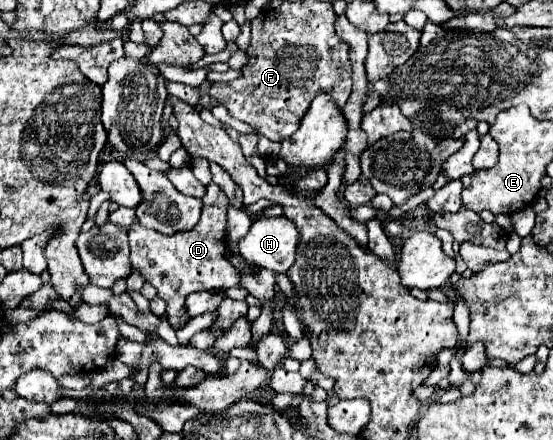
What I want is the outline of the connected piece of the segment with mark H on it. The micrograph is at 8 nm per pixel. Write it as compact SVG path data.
M267 216L253 222L249 234L239 242L245 260L275 272L287 272L295 262L301 234L285 216Z

